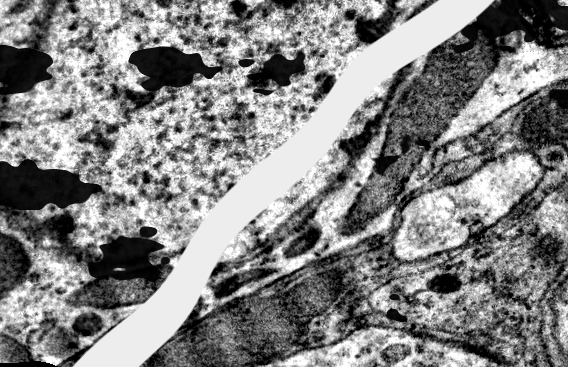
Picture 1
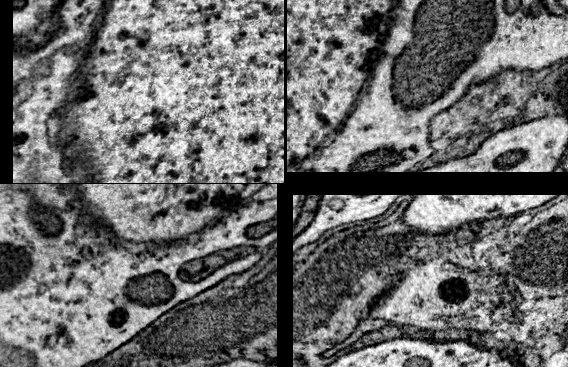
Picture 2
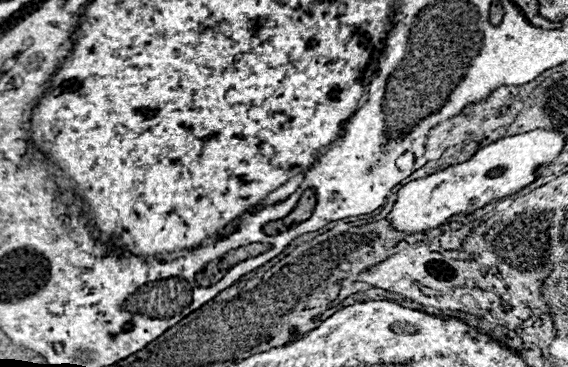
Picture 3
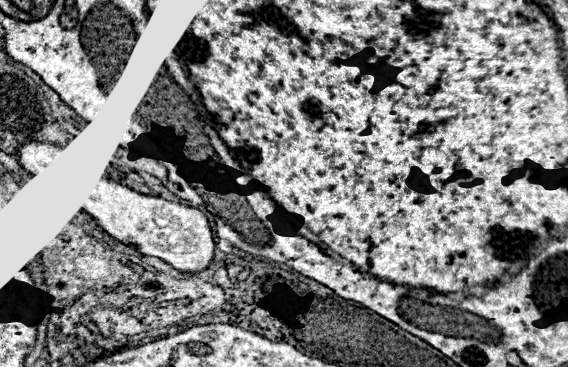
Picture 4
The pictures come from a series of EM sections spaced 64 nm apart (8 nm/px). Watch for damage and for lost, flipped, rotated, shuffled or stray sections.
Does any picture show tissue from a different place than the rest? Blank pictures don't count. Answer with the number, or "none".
none

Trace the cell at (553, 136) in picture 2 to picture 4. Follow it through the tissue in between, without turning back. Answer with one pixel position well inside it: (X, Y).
(160, 230)

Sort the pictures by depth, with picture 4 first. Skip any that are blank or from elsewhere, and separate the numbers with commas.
4, 1, 3, 2

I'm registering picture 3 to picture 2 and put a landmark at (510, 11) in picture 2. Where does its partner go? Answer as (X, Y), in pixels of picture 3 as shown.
(495, 22)

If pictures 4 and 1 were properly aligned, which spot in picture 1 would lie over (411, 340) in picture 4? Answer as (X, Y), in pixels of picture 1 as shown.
(179, 340)

